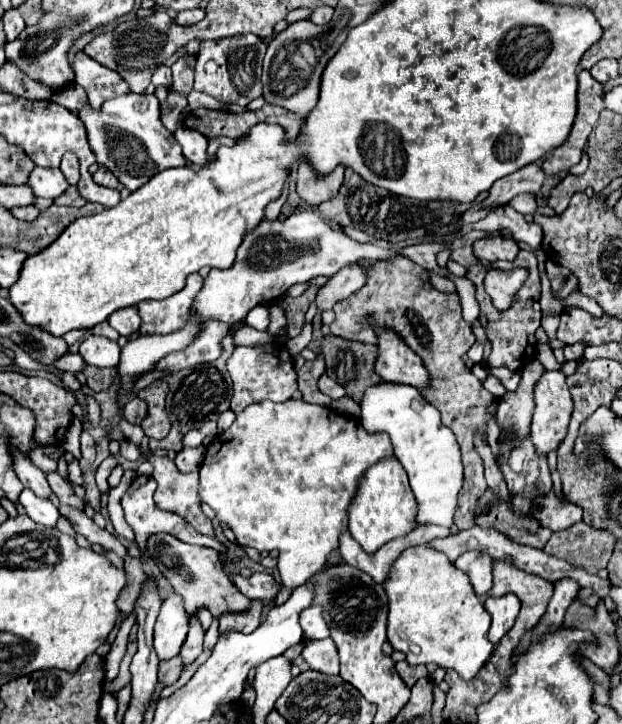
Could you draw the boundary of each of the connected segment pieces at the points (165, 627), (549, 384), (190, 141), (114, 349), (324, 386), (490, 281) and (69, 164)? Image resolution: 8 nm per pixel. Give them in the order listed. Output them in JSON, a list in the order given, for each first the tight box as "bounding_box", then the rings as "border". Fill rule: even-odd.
[{"bounding_box":[155,593,187,659],"border":[[[169,593],[163,599],[157,623],[155,623],[155,651],[159,659],[173,659],[187,635],[187,613],[183,607],[183,597],[179,593]]]},{"bounding_box":[531,371,573,453],"border":[[[545,371],[535,387],[535,413],[531,423],[531,439],[541,453],[559,447],[567,435],[573,411],[573,399],[561,371]]]},{"bounding_box":[175,127,209,167],"border":[[[179,127],[175,131],[175,137],[181,143],[185,157],[191,163],[195,163],[199,167],[205,167],[209,163],[209,155],[207,155],[207,145],[209,143],[207,143],[207,137],[205,135],[201,135],[197,131],[185,131],[183,127]]]},{"bounding_box":[79,335,121,367],"border":[[[89,335],[79,347],[83,359],[95,367],[117,367],[119,351],[121,349],[115,341],[99,335]]]},{"bounding_box":[319,375,345,399],"border":[[[323,375],[319,379],[319,391],[331,399],[341,399],[345,395],[345,389],[337,381],[333,381],[329,375]]]},{"bounding_box":[485,269,527,311],"border":[[[513,269],[513,271],[489,271],[485,277],[485,291],[491,297],[493,305],[501,311],[511,307],[513,297],[521,289],[523,281],[527,279],[527,269]]]},{"bounding_box":[61,153,79,185],"border":[[[65,153],[63,155],[61,171],[71,185],[77,185],[77,181],[79,181],[79,159],[77,159],[75,153]]]}]

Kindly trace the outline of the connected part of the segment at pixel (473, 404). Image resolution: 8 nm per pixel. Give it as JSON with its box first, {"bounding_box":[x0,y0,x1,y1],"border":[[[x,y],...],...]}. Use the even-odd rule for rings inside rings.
{"bounding_box":[331,257,497,529],"border":[[[395,257],[391,261],[371,261],[359,259],[359,265],[367,269],[367,283],[347,299],[335,303],[333,311],[337,315],[331,323],[331,333],[341,339],[373,343],[373,325],[395,331],[425,363],[431,373],[431,387],[421,391],[433,407],[441,411],[443,423],[455,433],[457,443],[461,445],[463,465],[465,465],[465,483],[459,493],[459,505],[455,513],[455,525],[459,529],[473,527],[475,503],[485,493],[487,483],[483,477],[483,461],[473,447],[473,435],[487,431],[485,411],[491,405],[497,405],[489,391],[483,389],[481,381],[465,365],[463,357],[469,347],[475,343],[471,325],[461,317],[461,303],[457,293],[437,291],[423,267],[413,263],[407,257]]]}

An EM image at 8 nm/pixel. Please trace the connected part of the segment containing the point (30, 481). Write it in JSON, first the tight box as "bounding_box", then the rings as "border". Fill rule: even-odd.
{"bounding_box":[9,443,51,497],"border":[[[9,443],[9,453],[11,453],[11,457],[13,457],[13,469],[15,469],[19,481],[21,481],[25,487],[29,487],[31,491],[35,491],[35,495],[49,497],[51,487],[49,487],[49,483],[47,483],[47,479],[45,479],[45,473],[43,473],[41,469],[37,469],[37,467],[29,461],[29,457],[25,457],[25,455],[23,455],[17,447],[13,447],[11,443]]]}

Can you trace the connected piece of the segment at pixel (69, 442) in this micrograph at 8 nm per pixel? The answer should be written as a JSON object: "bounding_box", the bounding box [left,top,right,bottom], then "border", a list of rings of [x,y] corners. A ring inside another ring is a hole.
{"bounding_box":[61,416,82,460],"border":[[[74,416],[71,425],[67,428],[65,441],[61,443],[61,447],[70,452],[77,460],[81,458],[80,435],[82,431],[82,422]]]}

